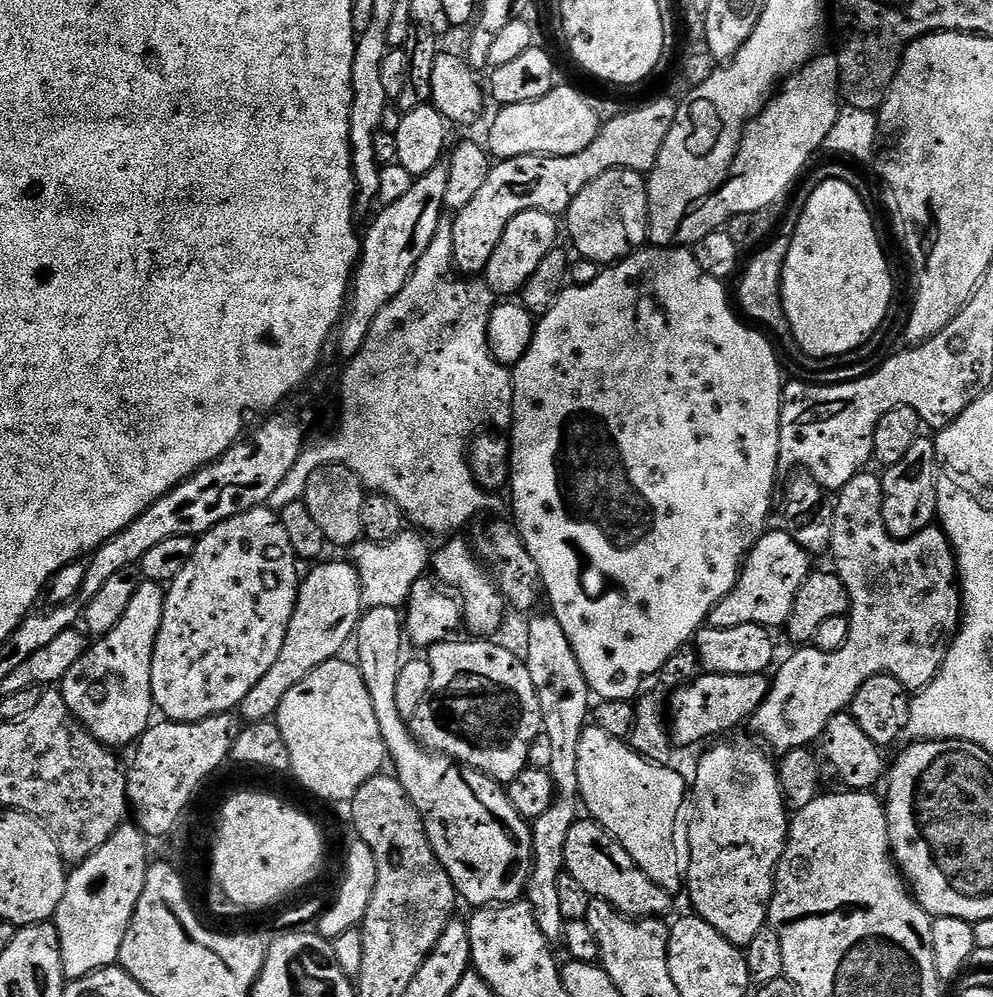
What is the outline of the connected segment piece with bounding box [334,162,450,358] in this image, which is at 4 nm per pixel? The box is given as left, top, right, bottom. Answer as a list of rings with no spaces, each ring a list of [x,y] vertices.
[[[444,162],[415,177],[407,194],[398,202],[383,205],[376,221],[369,226],[368,233],[363,233],[360,262],[350,289],[346,319],[334,336],[334,348],[336,344],[344,358],[360,353],[374,318],[378,318],[380,311],[395,298],[398,290],[406,286],[410,274],[414,274],[414,266],[418,266],[418,258],[422,258],[430,242],[434,242],[434,234],[446,212],[443,195],[446,194],[449,177],[447,163]]]

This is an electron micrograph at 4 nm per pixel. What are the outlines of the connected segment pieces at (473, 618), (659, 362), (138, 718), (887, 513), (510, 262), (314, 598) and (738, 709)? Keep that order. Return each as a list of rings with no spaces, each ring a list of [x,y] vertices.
[[[452,538],[452,539],[449,539],[449,540],[447,541],[447,543],[445,543],[445,544],[448,544],[448,543],[449,543],[449,544],[446,545],[445,548],[441,550],[441,552],[437,551],[437,552],[435,553],[435,556],[434,556],[434,572],[435,572],[435,568],[436,568],[436,573],[434,573],[435,579],[436,579],[437,581],[439,581],[439,583],[440,583],[441,585],[443,585],[443,587],[444,587],[445,589],[451,590],[451,591],[452,591],[453,593],[455,593],[455,595],[458,597],[458,599],[459,599],[459,601],[460,601],[460,607],[461,607],[461,609],[462,609],[462,620],[463,620],[463,623],[466,625],[466,628],[469,628],[469,630],[472,631],[472,632],[469,632],[469,633],[472,633],[472,634],[479,634],[481,637],[484,637],[484,638],[491,637],[493,634],[496,634],[496,633],[492,633],[492,632],[498,631],[499,628],[502,627],[503,624],[504,624],[504,612],[506,613],[506,605],[505,605],[505,602],[504,602],[504,596],[502,595],[502,593],[500,593],[500,587],[499,587],[498,585],[496,585],[496,581],[495,581],[495,579],[493,579],[493,577],[490,575],[489,569],[488,569],[487,567],[485,567],[485,565],[484,565],[483,563],[481,563],[481,561],[478,559],[477,553],[474,551],[474,548],[473,548],[473,552],[474,552],[474,553],[472,553],[472,548],[471,548],[470,545],[467,544],[466,541],[464,541],[464,540],[456,540],[456,539],[460,539],[460,538]]]
[[[659,246],[645,247],[643,250],[627,256],[618,264],[605,267],[596,275],[592,284],[565,287],[552,307],[539,317],[536,333],[532,335],[532,341],[526,354],[511,369],[512,385],[514,386],[514,410],[510,425],[510,433],[512,432],[512,436],[510,435],[510,489],[512,488],[512,512],[516,515],[514,523],[521,538],[524,539],[524,545],[530,558],[534,558],[534,562],[538,562],[538,570],[546,593],[546,604],[552,607],[549,608],[551,615],[556,616],[558,626],[562,626],[562,630],[566,630],[566,638],[570,638],[570,646],[574,649],[574,658],[578,658],[578,666],[582,666],[582,674],[586,674],[589,688],[600,700],[632,700],[645,687],[643,684],[647,676],[652,676],[655,672],[657,674],[663,673],[666,662],[670,662],[672,655],[680,648],[685,647],[696,633],[705,627],[710,610],[714,610],[714,606],[718,602],[722,602],[722,598],[726,598],[726,594],[730,594],[730,590],[734,590],[736,579],[740,577],[740,567],[744,564],[744,559],[748,556],[749,550],[763,538],[769,527],[768,515],[772,512],[772,495],[776,492],[776,472],[781,471],[780,402],[784,399],[786,380],[785,377],[780,377],[780,364],[776,361],[775,350],[768,345],[769,337],[767,335],[764,335],[765,337],[759,336],[755,332],[757,329],[745,323],[734,311],[734,308],[734,313],[732,313],[732,308],[728,305],[728,292],[724,288],[727,287],[721,281],[710,278],[710,274],[706,274],[702,270],[702,266],[698,266],[695,255],[687,247],[677,246],[666,249]]]
[[[141,582],[130,601],[126,614],[122,614],[122,622],[114,626],[105,636],[99,637],[90,650],[85,651],[74,666],[64,675],[62,691],[66,706],[73,716],[84,725],[84,728],[99,744],[106,744],[113,750],[121,750],[129,744],[135,745],[144,731],[153,723],[154,705],[150,690],[150,666],[154,654],[154,642],[158,638],[158,630],[162,626],[162,610],[164,609],[165,585],[160,582]]]
[[[921,438],[914,442],[914,446],[910,446],[910,451],[906,453],[906,458],[902,458],[902,462],[891,465],[887,469],[888,473],[883,473],[882,479],[884,482],[884,525],[886,526],[888,533],[892,535],[896,540],[908,540],[911,536],[917,536],[922,530],[933,527],[934,521],[938,516],[938,486],[937,481],[940,479],[940,455],[936,449],[935,439]]]
[[[526,210],[519,212],[510,222],[510,226],[506,226],[506,230],[502,234],[502,242],[498,242],[498,246],[494,250],[494,254],[490,254],[490,262],[486,273],[486,283],[492,288],[500,298],[512,298],[512,296],[523,289],[524,284],[530,278],[530,274],[534,274],[534,270],[538,270],[542,258],[546,258],[546,254],[550,254],[553,248],[557,247],[558,240],[556,235],[561,235],[562,228],[558,225],[557,217],[546,214],[542,210]]]
[[[332,560],[329,564],[320,562],[312,573],[305,575],[300,582],[298,598],[294,606],[294,614],[290,618],[290,626],[286,630],[286,642],[282,642],[282,650],[278,654],[278,662],[258,678],[258,686],[242,698],[238,712],[248,724],[260,724],[264,720],[275,717],[278,706],[282,706],[282,698],[306,678],[322,662],[335,660],[341,655],[344,647],[349,647],[355,637],[356,627],[365,611],[362,588],[358,578],[358,570],[350,562],[344,564],[340,560]]]
[[[709,672],[707,674],[701,674],[696,677],[695,680],[692,680],[688,684],[683,684],[681,688],[675,689],[671,694],[673,696],[670,696],[670,699],[667,701],[666,704],[666,716],[667,719],[670,721],[670,731],[672,734],[672,742],[673,745],[679,746],[680,744],[684,748],[688,748],[691,746],[691,744],[700,744],[703,742],[703,740],[711,741],[713,738],[720,738],[723,737],[725,734],[723,732],[728,732],[731,730],[731,728],[736,728],[739,726],[740,723],[751,721],[752,715],[758,710],[758,706],[762,706],[762,702],[766,698],[768,694],[768,690],[770,687],[770,680],[767,675],[761,674],[759,676],[747,676],[746,674],[714,674],[713,672]]]

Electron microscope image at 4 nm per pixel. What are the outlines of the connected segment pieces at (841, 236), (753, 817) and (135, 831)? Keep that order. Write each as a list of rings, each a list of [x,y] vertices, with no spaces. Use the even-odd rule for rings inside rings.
[[[824,180],[809,194],[808,201],[805,202],[804,209],[801,210],[800,217],[796,220],[796,229],[791,229],[790,235],[792,237],[790,250],[786,254],[786,262],[782,270],[782,298],[784,299],[784,313],[789,326],[792,327],[794,344],[801,348],[804,356],[817,358],[835,358],[857,352],[885,327],[884,319],[887,318],[888,311],[892,308],[892,272],[888,269],[888,256],[884,253],[883,246],[880,245],[880,236],[876,233],[876,224],[872,221],[871,210],[864,205],[864,200],[854,185],[847,184],[844,180]]]
[[[728,740],[716,742],[711,745],[712,749],[700,760],[700,765],[696,768],[696,788],[694,784],[694,796],[696,792],[696,821],[688,832],[688,874],[686,877],[686,893],[692,899],[695,915],[700,916],[718,934],[722,934],[731,944],[743,950],[747,948],[750,942],[754,942],[754,934],[762,930],[768,923],[768,907],[772,901],[772,891],[776,885],[776,866],[779,864],[784,848],[788,844],[788,825],[790,823],[790,809],[784,798],[784,791],[780,785],[780,773],[778,771],[777,761],[774,759],[759,743],[751,744],[748,740]]]
[[[125,822],[108,839],[106,846],[102,846],[94,854],[90,854],[90,858],[86,858],[69,871],[66,894],[62,894],[62,902],[54,917],[60,939],[65,981],[80,980],[83,976],[89,976],[103,968],[111,968],[119,961],[122,938],[126,938],[126,930],[134,918],[134,910],[138,906],[138,898],[142,894],[146,882],[150,863],[147,843],[149,844],[149,841],[135,823]]]

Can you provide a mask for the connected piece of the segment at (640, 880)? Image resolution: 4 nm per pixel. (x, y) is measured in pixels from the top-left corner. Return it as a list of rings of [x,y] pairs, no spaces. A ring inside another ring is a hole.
[[[580,818],[574,826],[570,826],[570,834],[566,834],[566,846],[564,847],[564,872],[582,890],[586,890],[593,900],[604,900],[610,906],[617,908],[624,916],[633,918],[664,918],[672,908],[673,897],[662,886],[658,886],[648,875],[641,870],[626,854],[626,850],[607,832],[607,830],[591,818]]]

